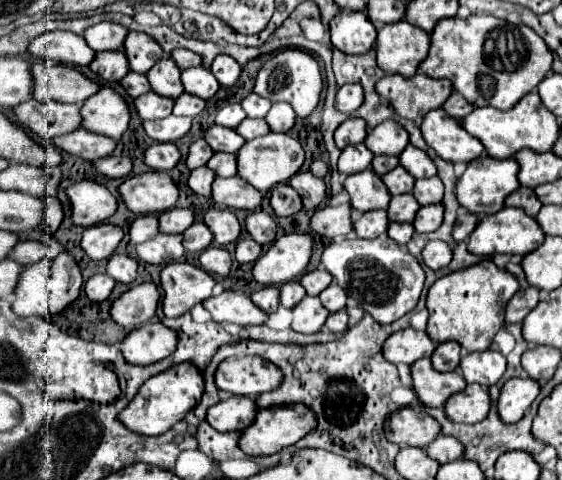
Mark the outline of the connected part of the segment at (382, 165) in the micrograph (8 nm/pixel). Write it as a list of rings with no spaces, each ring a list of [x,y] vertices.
[[[375,156],[373,162],[371,162],[371,168],[373,168],[375,174],[383,176],[389,170],[393,170],[397,164],[399,164],[399,158],[397,156]]]

